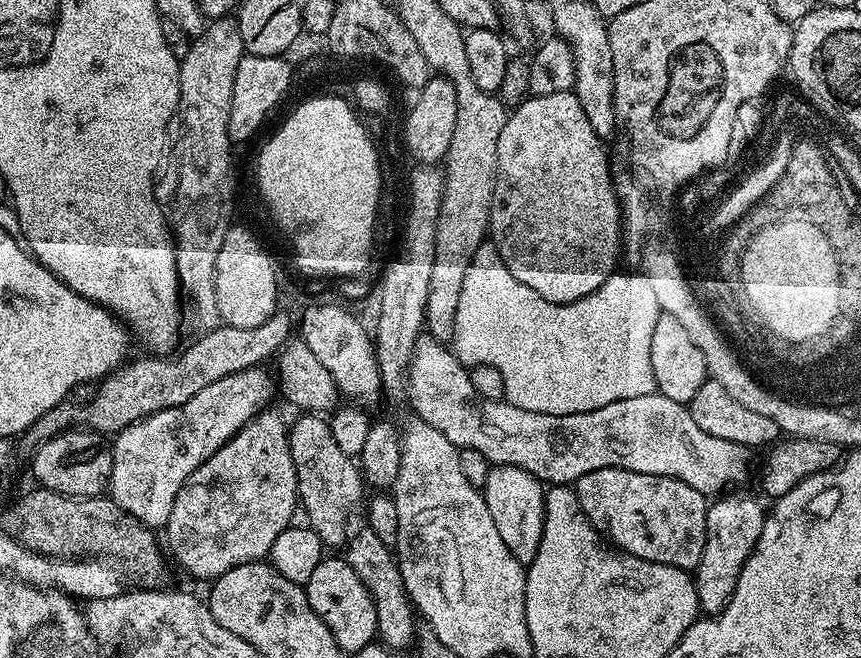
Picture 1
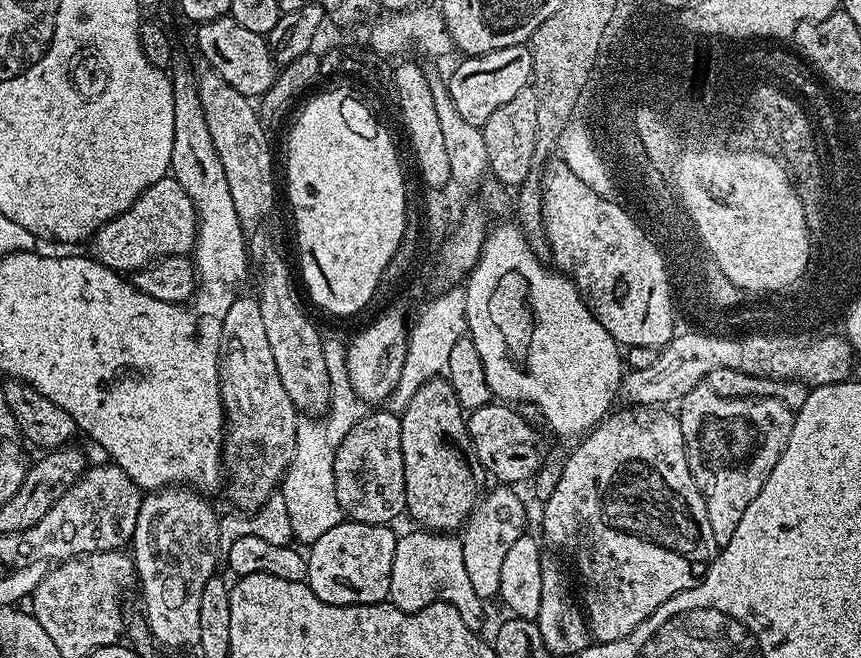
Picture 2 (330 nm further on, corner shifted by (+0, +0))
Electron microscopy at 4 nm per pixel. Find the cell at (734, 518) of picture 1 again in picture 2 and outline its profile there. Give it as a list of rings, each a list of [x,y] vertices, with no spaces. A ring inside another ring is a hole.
[[[704,382],[686,394],[678,408],[690,474],[704,496],[714,542],[722,546],[734,538],[734,526],[738,526],[742,514],[758,498],[766,478],[778,466],[778,458],[786,450],[786,442],[790,442],[794,412],[765,396],[724,398]]]

